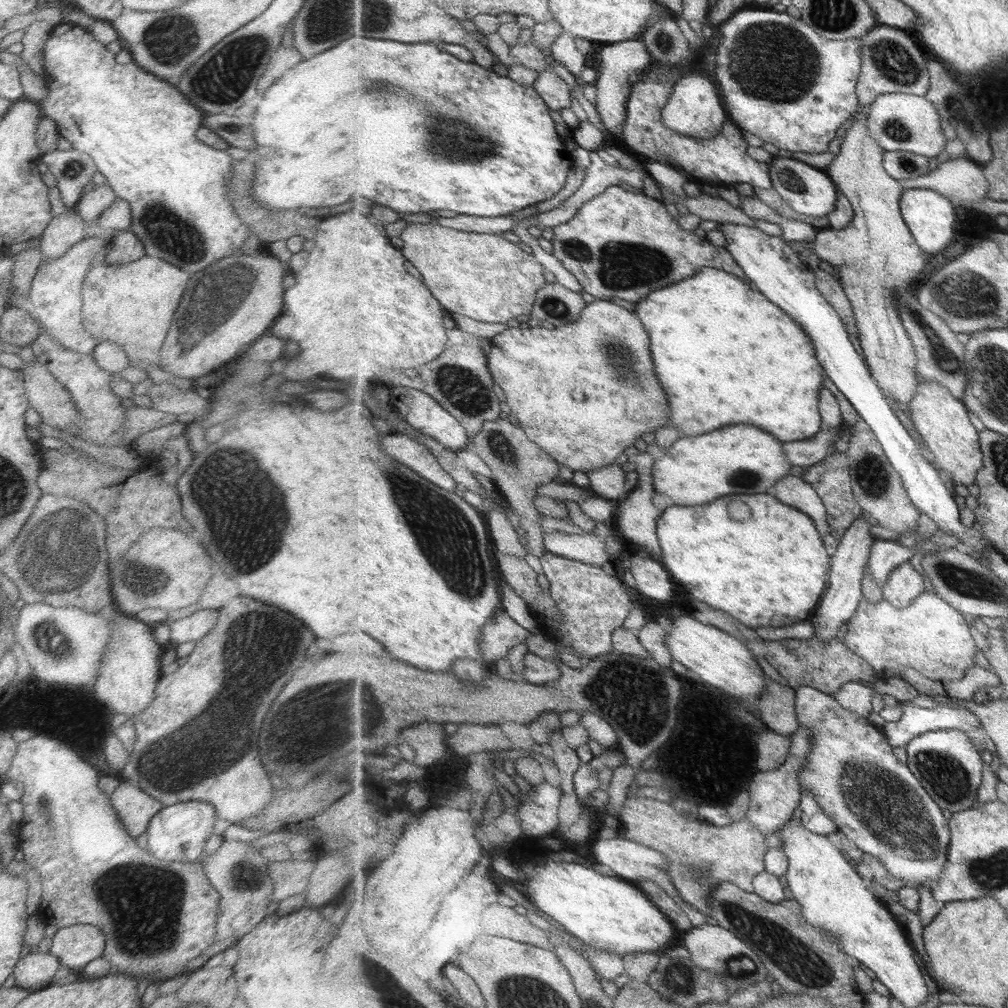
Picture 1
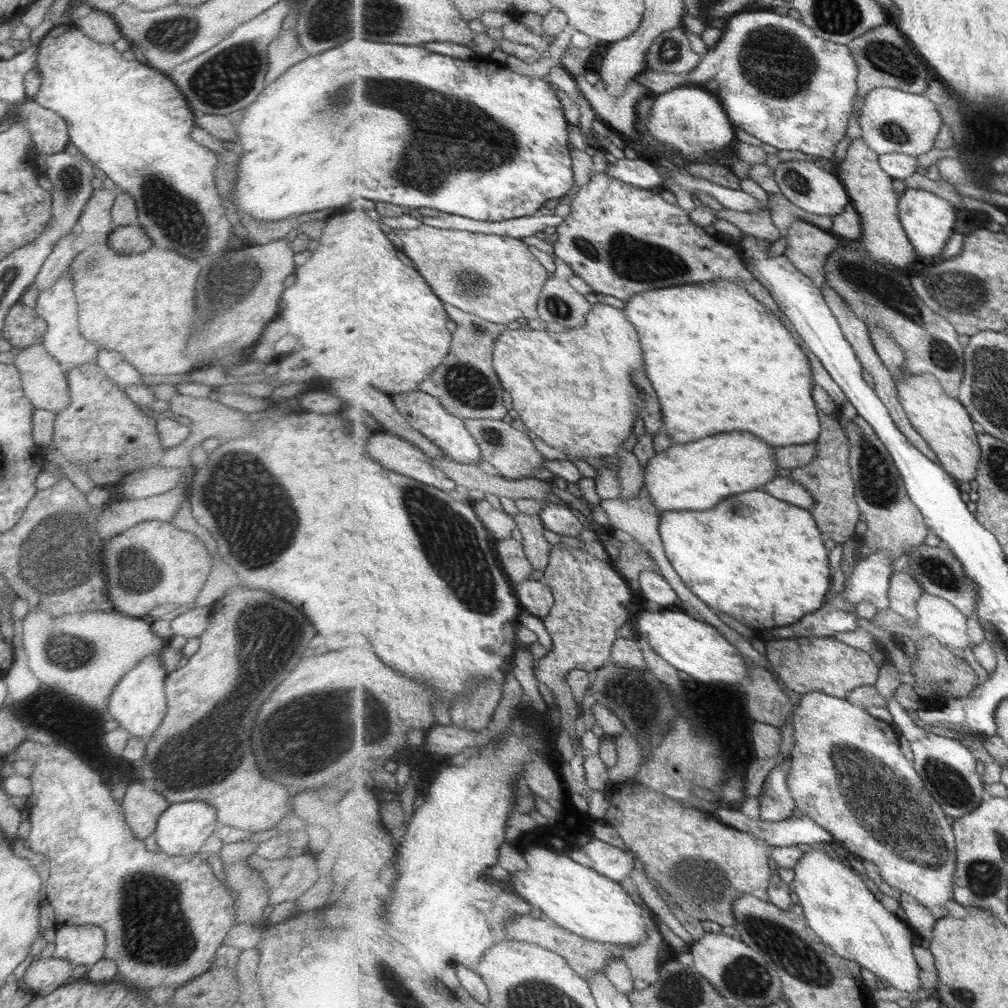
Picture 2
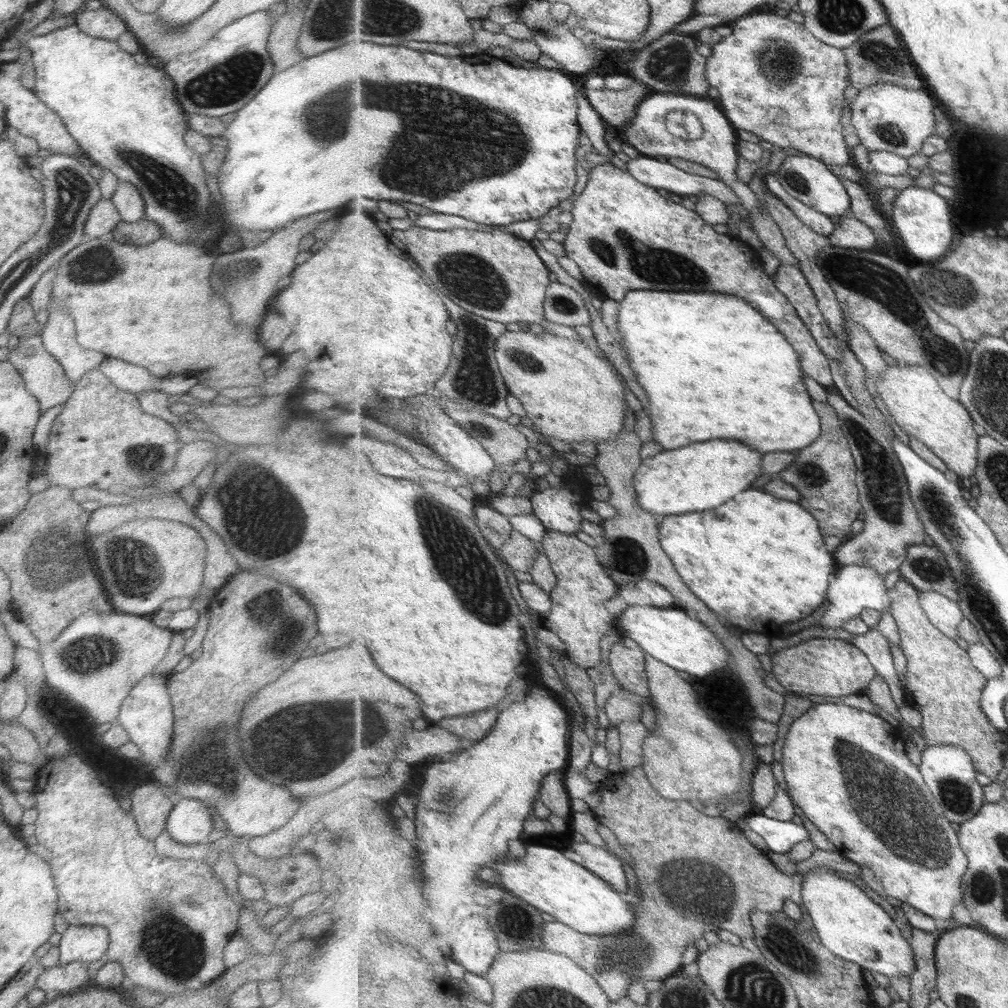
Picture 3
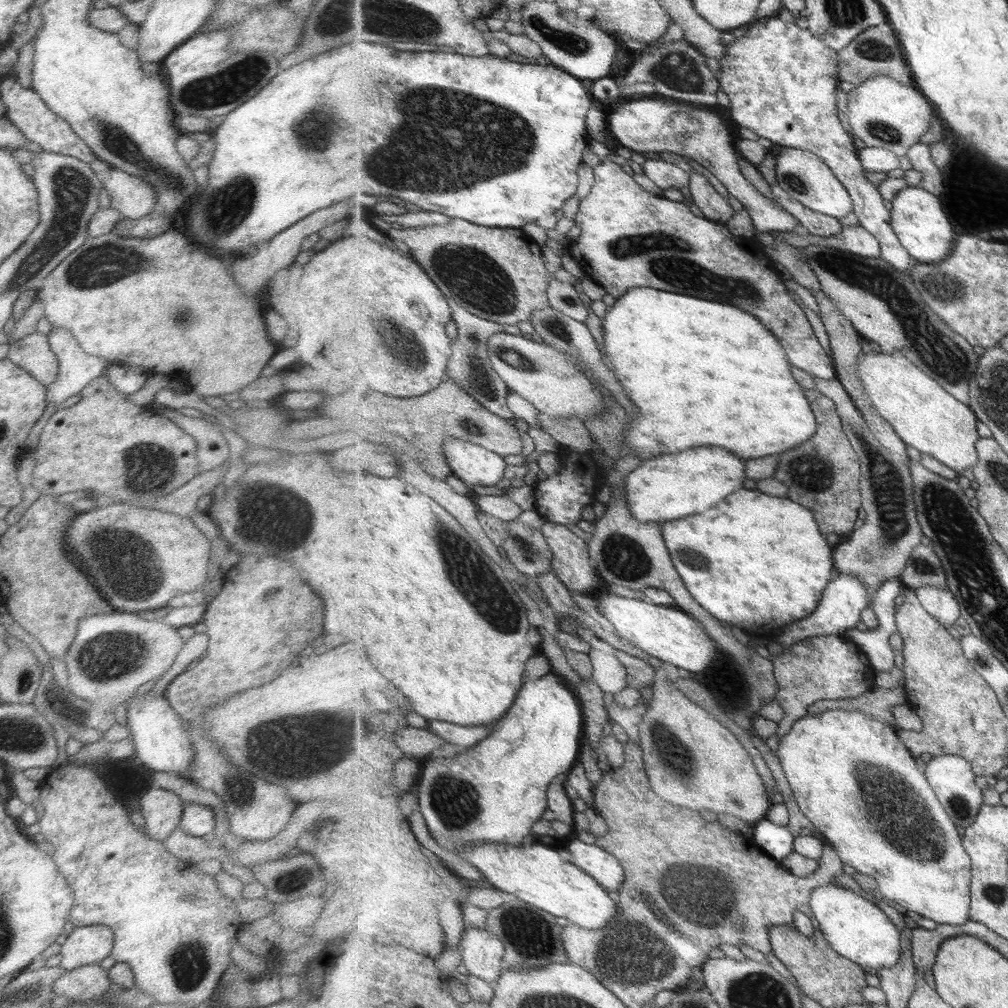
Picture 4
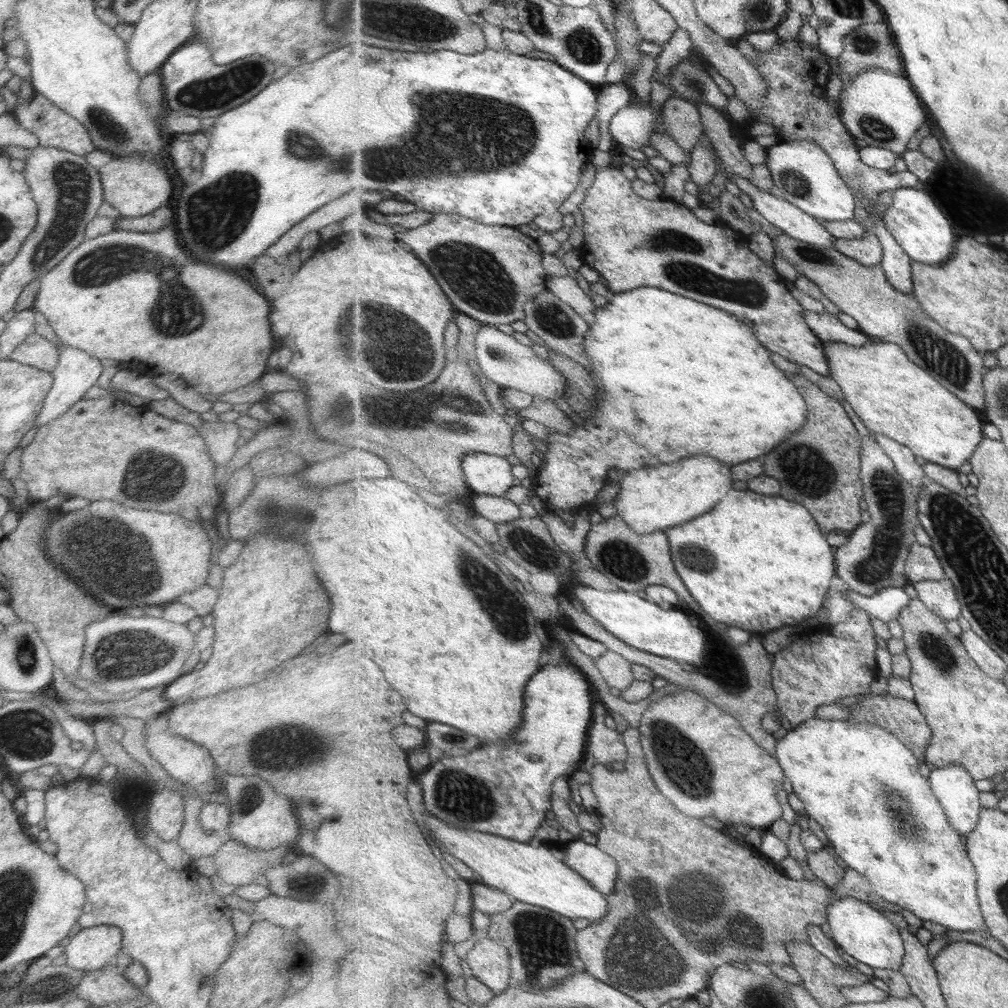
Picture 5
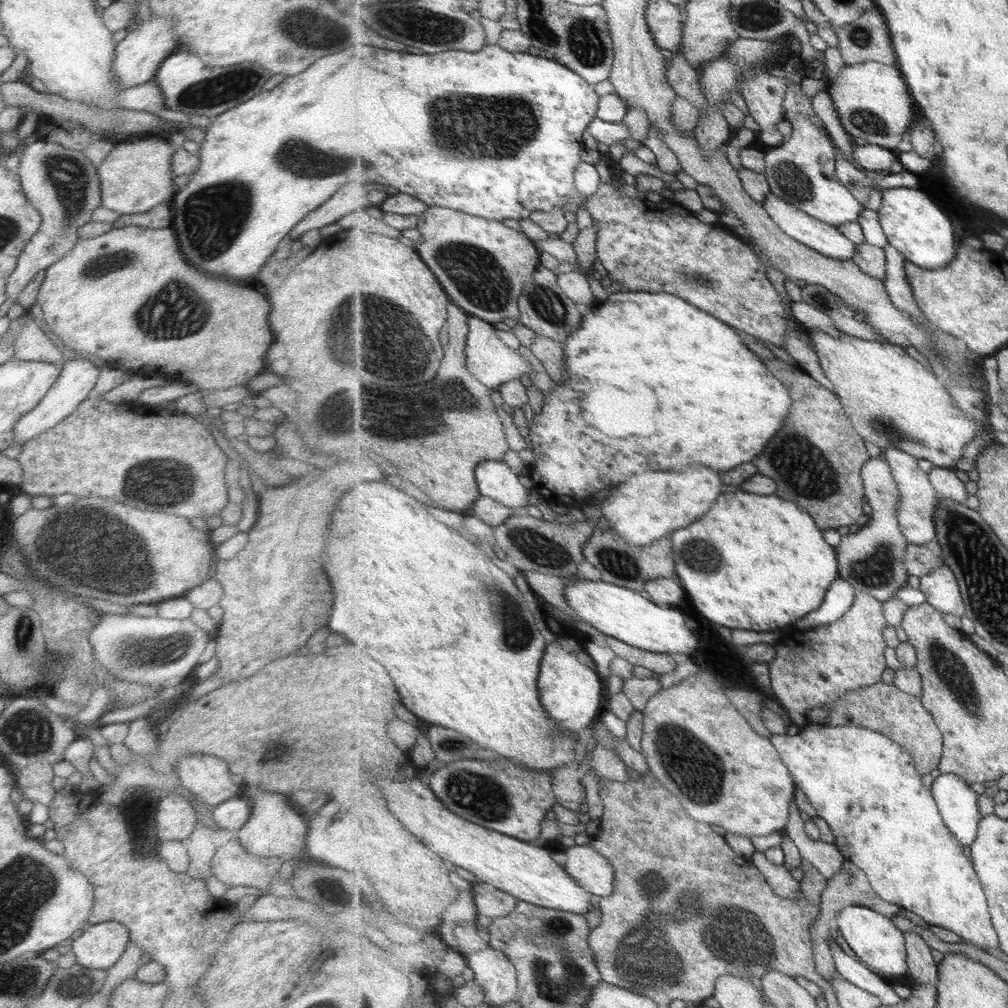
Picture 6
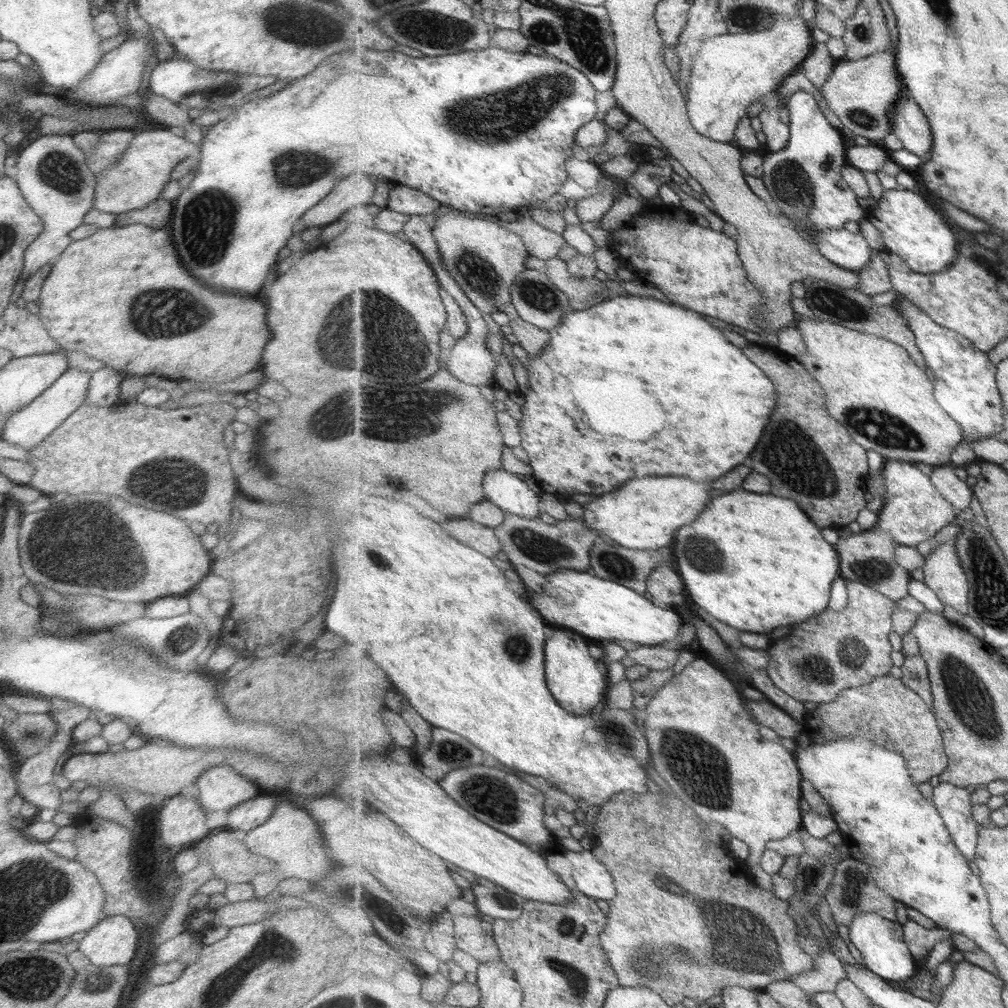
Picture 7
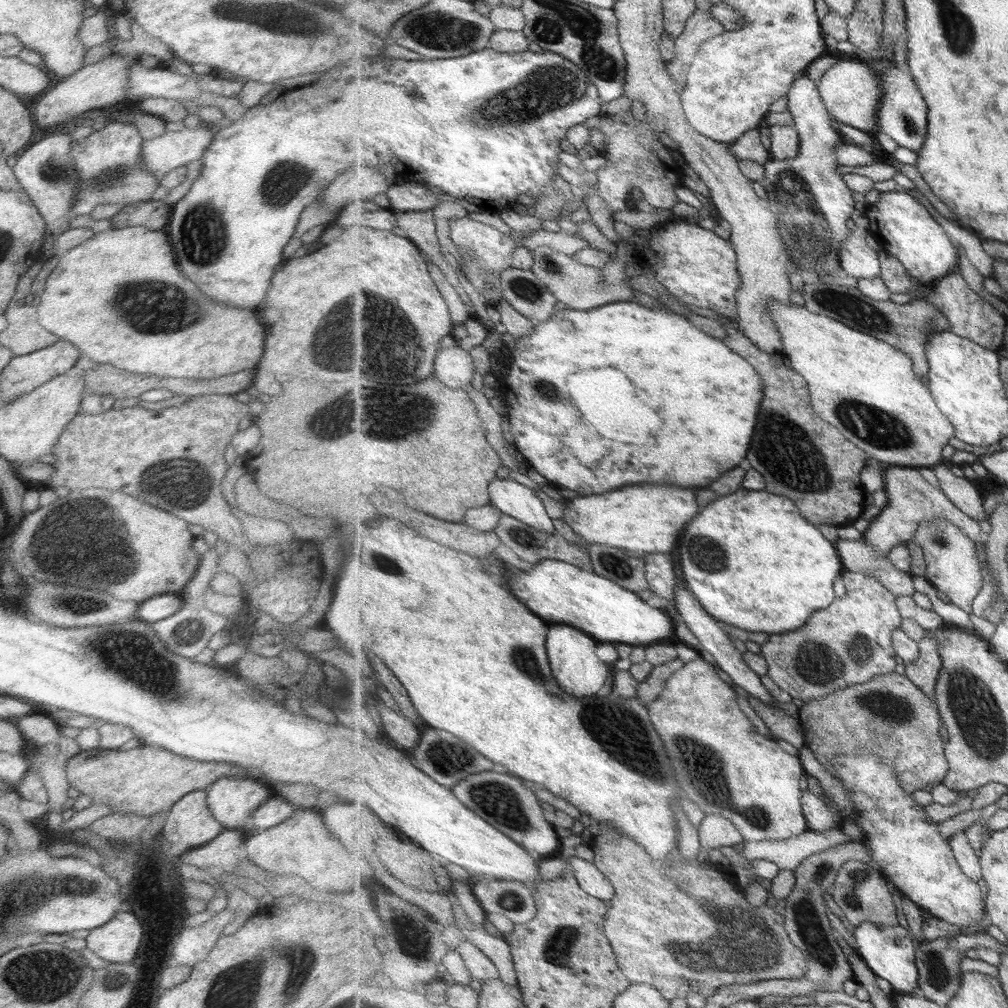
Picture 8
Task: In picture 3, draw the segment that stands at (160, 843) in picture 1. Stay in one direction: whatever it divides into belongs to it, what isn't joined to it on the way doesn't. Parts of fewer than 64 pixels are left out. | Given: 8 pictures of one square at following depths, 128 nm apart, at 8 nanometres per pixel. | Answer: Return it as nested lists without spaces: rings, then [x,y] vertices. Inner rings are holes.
[[[182,798],[173,805],[167,818],[165,818],[165,832],[178,844],[190,846],[207,842],[207,835],[214,830],[213,816],[210,808],[203,802],[194,798]]]

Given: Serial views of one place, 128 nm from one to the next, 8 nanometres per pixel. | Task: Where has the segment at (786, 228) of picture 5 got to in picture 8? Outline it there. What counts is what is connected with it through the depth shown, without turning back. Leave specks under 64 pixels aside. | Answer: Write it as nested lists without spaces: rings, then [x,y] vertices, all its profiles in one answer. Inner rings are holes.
[[[855,209],[850,218],[852,234],[841,248],[841,267],[847,275],[859,278],[875,278],[882,273],[880,254],[871,246],[869,220],[865,213]]]

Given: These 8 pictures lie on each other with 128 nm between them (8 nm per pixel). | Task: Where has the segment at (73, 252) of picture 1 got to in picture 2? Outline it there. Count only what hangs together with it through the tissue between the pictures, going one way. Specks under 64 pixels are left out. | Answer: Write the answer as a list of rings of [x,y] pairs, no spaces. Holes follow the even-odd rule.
[[[67,270],[61,272],[61,276],[45,290],[37,294],[34,311],[46,324],[46,331],[42,345],[44,350],[62,367],[73,369],[81,364],[95,362],[98,354],[98,346],[85,340],[78,330],[77,300],[73,294],[73,280],[69,278]]]

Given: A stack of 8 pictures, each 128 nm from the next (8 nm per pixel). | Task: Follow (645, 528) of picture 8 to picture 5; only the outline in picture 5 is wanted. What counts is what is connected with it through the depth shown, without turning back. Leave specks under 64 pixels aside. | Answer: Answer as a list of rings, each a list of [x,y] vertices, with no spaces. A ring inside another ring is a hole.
[[[695,456],[677,462],[675,466],[659,466],[659,468],[643,468],[627,474],[625,482],[621,482],[618,495],[610,507],[614,508],[637,534],[653,534],[666,531],[705,512],[711,512],[717,502],[731,490],[734,478],[731,466],[711,458],[711,456]]]

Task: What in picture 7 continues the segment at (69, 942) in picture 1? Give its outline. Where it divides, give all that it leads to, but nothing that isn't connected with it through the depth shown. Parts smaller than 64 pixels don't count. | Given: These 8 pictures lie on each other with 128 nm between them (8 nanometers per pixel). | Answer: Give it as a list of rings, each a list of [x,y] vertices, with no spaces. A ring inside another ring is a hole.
[[[123,915],[102,917],[93,928],[85,932],[85,936],[78,940],[77,950],[86,956],[93,966],[127,966],[137,950],[139,934],[137,926]]]

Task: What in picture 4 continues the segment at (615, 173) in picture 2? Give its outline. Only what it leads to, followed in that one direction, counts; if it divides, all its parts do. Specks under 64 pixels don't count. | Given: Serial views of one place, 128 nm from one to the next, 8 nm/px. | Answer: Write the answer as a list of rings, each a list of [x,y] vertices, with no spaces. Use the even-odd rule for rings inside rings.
[[[646,160],[641,165],[644,174],[661,189],[690,188],[691,173],[685,172],[675,164],[669,164],[663,160]]]

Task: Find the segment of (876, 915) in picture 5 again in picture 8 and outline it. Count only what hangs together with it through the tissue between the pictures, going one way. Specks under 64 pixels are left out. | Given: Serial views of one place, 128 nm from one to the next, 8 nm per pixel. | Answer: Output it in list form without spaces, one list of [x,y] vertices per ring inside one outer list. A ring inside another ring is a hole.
[[[863,922],[854,932],[857,951],[873,973],[898,994],[919,995],[920,971],[916,966],[916,945],[913,934],[903,926],[883,926],[875,922]]]

